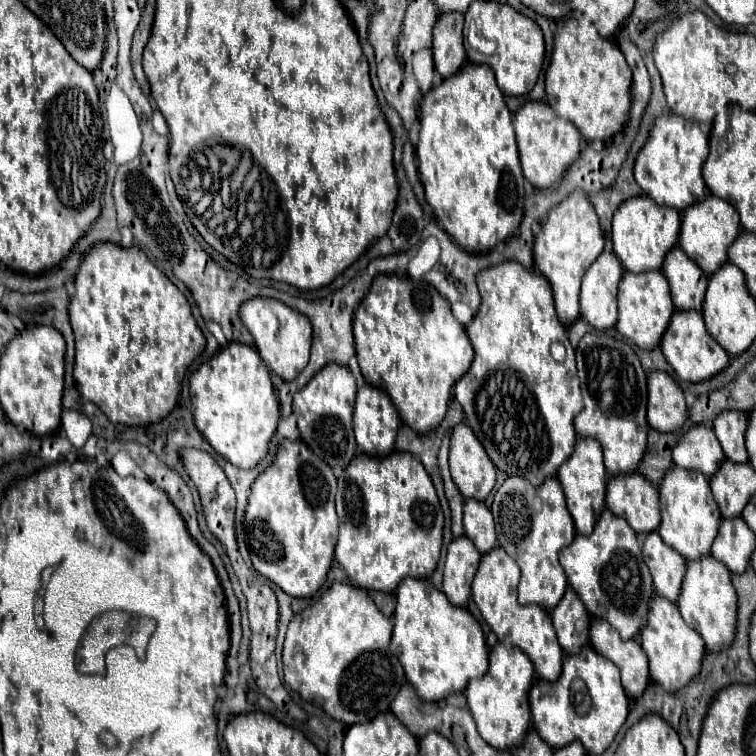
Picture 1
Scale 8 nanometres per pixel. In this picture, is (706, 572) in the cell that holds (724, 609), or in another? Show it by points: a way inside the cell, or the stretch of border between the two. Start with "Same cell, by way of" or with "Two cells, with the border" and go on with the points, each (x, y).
Same cell, by way of (722, 609)

